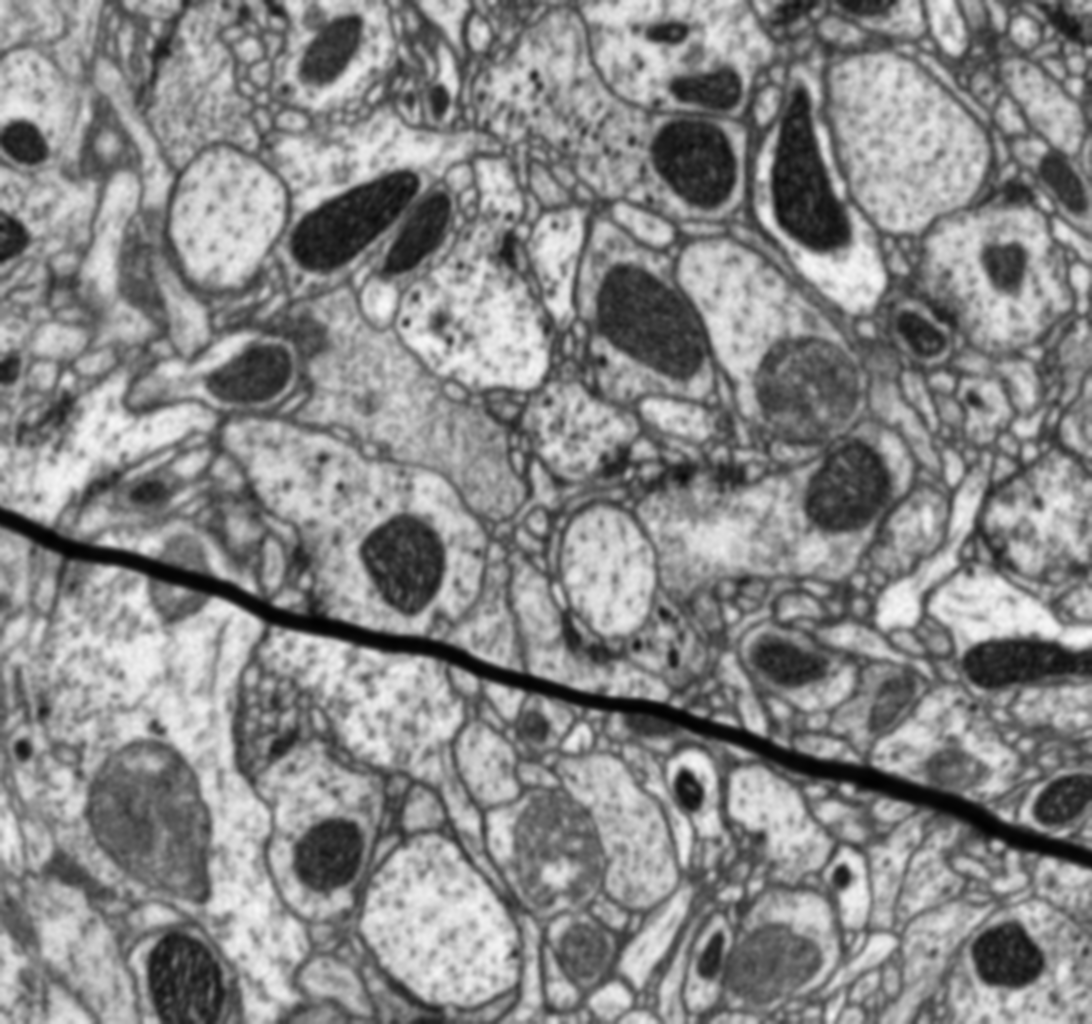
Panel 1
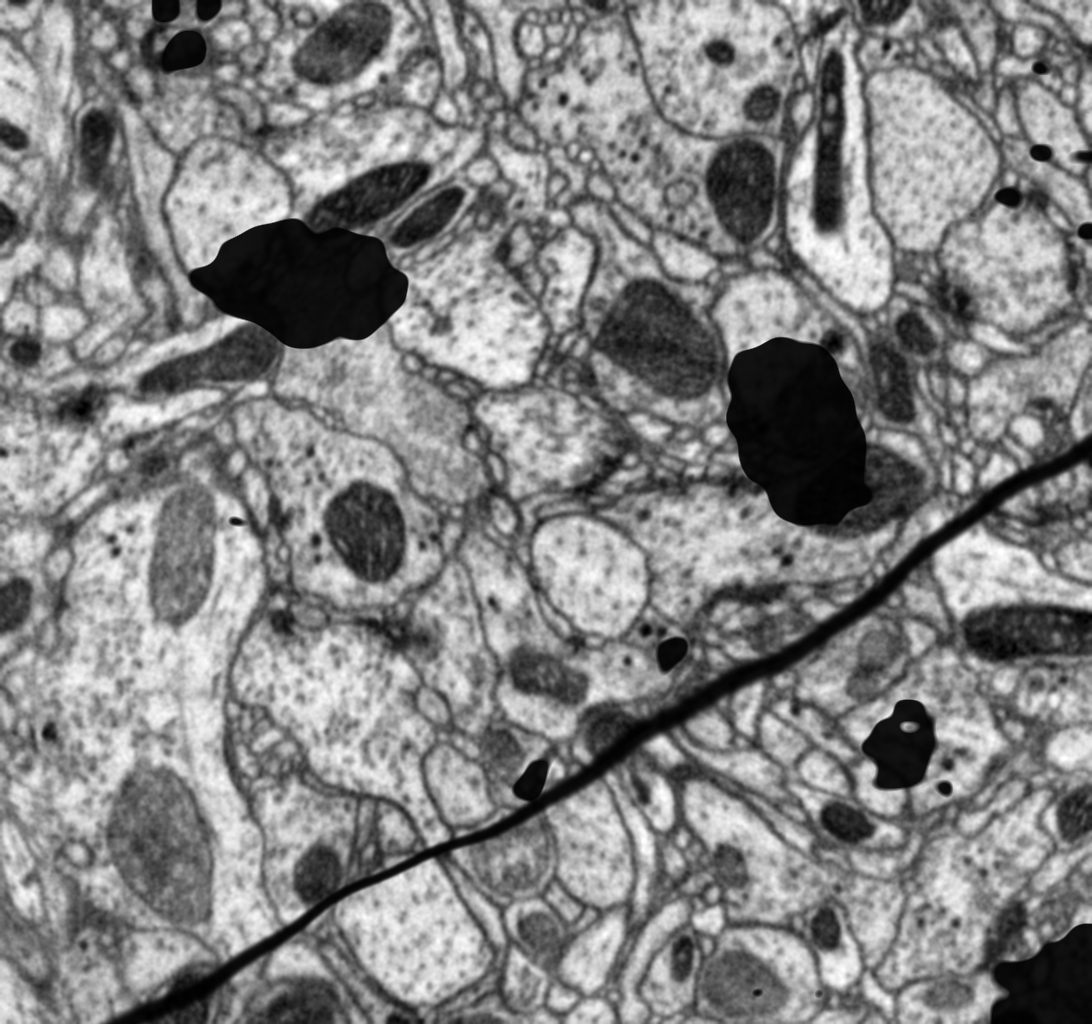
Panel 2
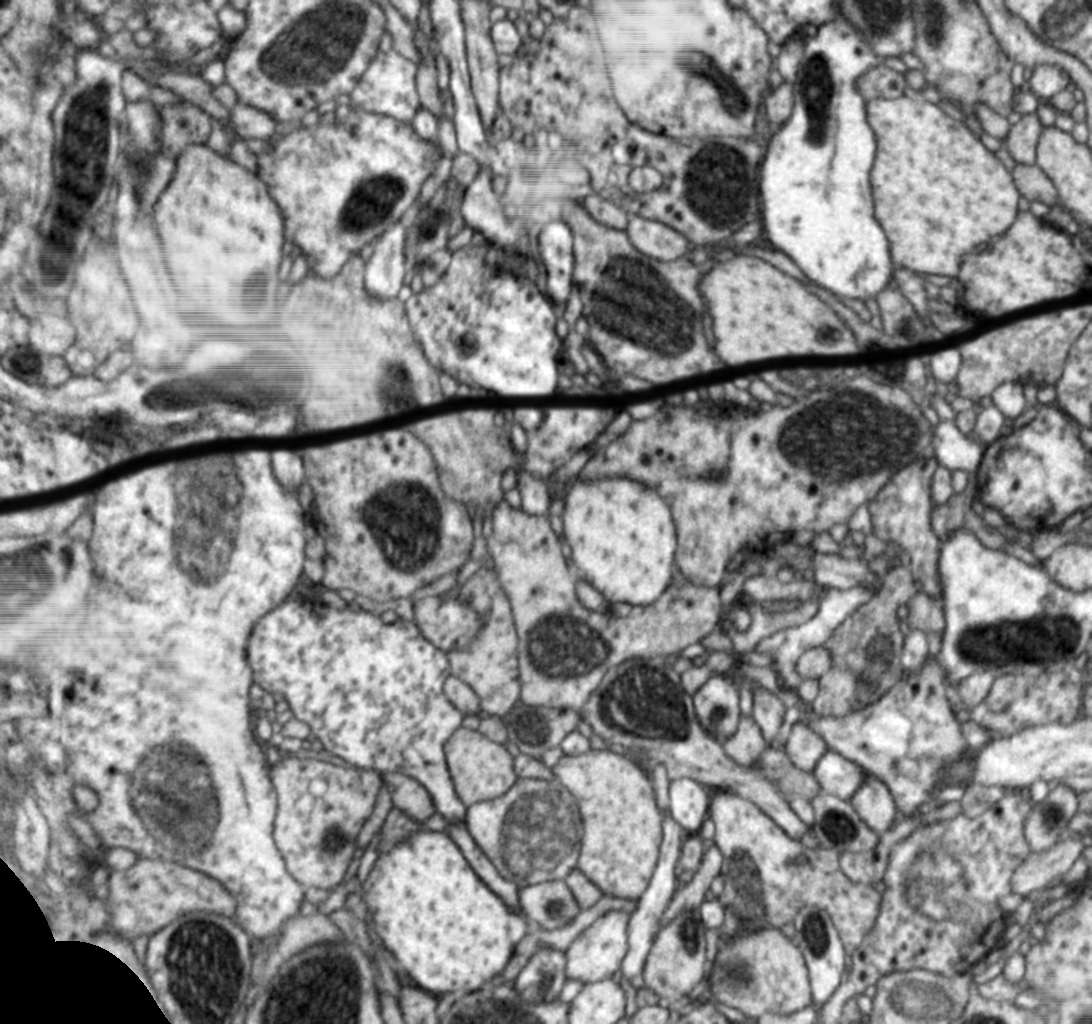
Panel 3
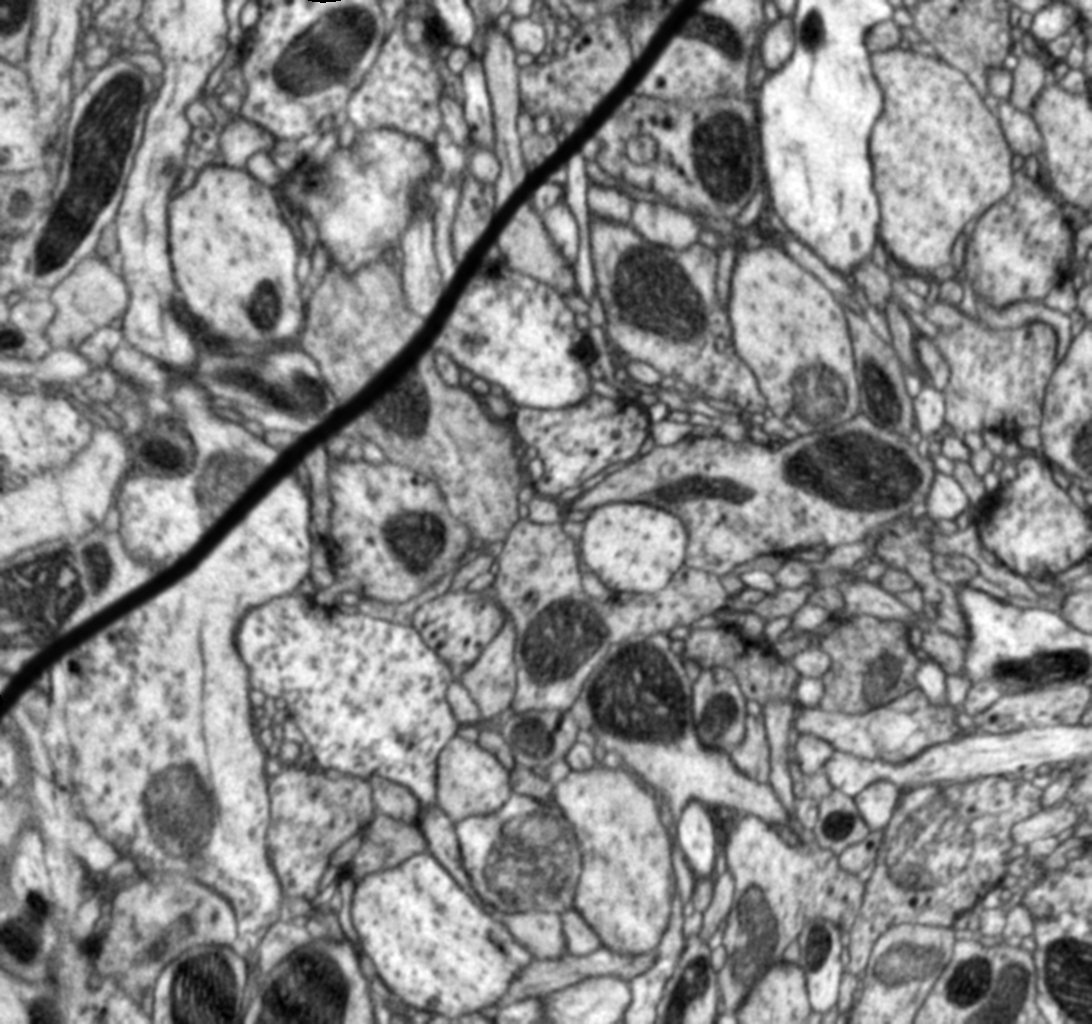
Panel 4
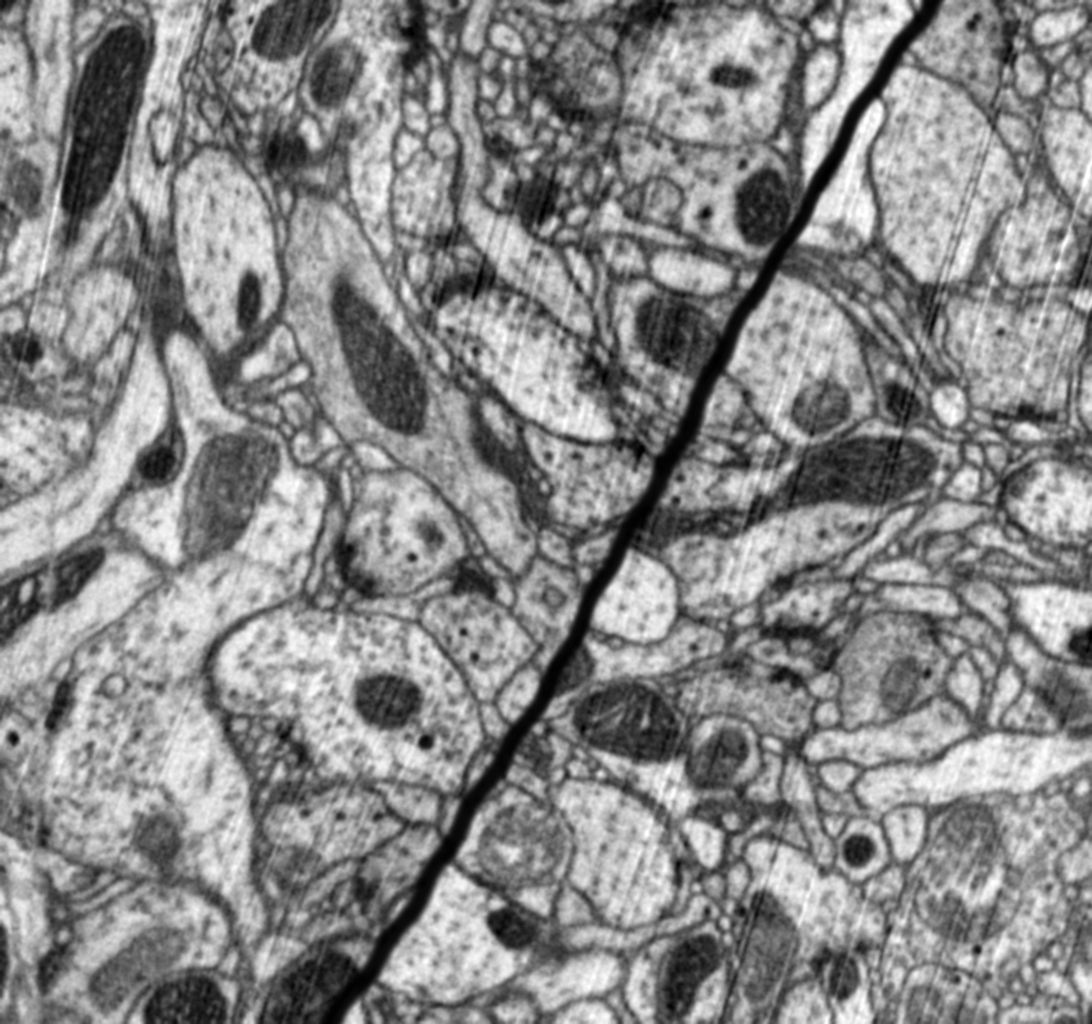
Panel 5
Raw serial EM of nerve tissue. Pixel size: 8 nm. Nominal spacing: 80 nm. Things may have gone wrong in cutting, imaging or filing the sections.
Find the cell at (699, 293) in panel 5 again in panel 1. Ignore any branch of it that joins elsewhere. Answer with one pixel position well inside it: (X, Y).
(646, 227)

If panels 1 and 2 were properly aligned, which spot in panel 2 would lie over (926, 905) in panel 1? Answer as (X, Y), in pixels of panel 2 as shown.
(924, 978)

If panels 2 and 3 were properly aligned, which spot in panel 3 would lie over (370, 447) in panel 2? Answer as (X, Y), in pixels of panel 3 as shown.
(406, 443)

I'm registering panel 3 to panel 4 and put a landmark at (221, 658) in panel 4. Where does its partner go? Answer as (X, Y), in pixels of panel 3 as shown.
(219, 665)

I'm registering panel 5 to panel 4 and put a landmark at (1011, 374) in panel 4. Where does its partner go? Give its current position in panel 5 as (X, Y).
(1036, 367)

